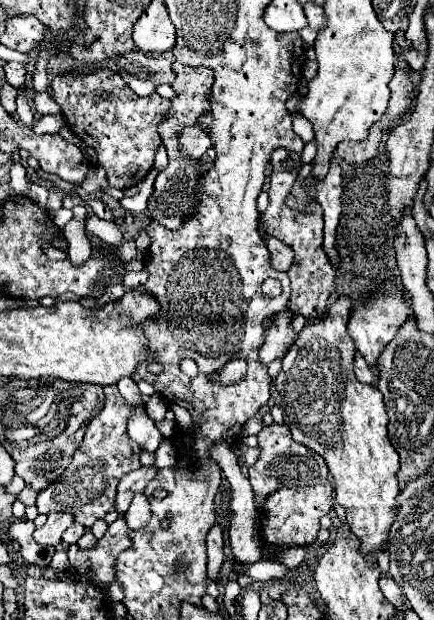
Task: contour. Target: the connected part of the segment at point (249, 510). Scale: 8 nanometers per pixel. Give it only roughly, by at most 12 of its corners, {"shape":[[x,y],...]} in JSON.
{"shape":[[235,442],[211,446],[231,486],[229,546],[237,562],[261,560],[257,508]]}

